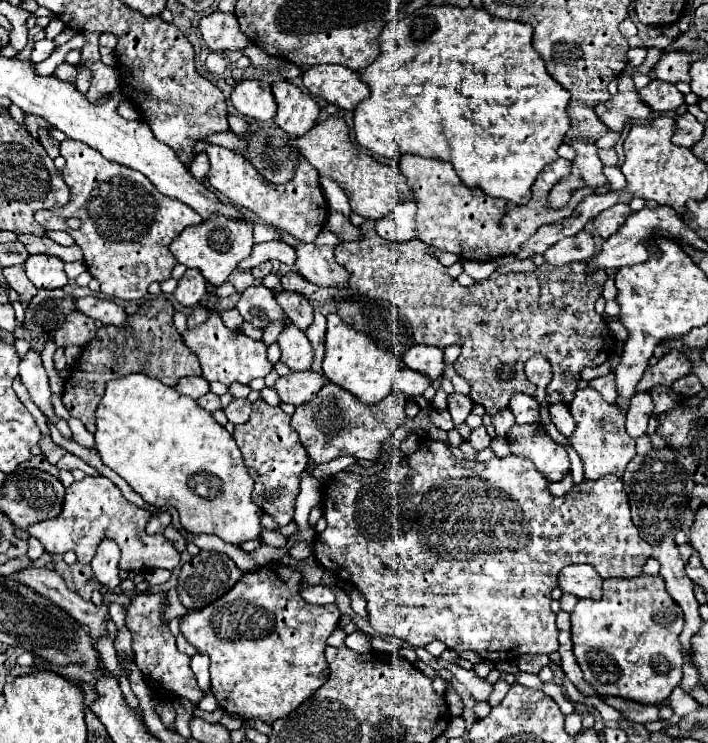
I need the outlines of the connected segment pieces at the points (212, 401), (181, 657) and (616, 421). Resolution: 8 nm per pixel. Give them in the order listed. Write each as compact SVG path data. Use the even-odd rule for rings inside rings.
M206 393L204 397L200 397L198 399L198 405L202 407L202 409L206 409L206 411L218 411L218 409L222 409L222 405L220 405L220 397L218 395L214 395L214 393Z
M166 591L134 595L130 605L126 607L126 627L132 633L132 649L136 655L136 665L142 671L142 677L148 687L168 691L172 693L172 697L184 697L192 705L198 705L204 693L196 685L196 677L190 669L190 657L176 649L176 637L170 633L170 627L164 621L164 609L166 609Z
M586 387L576 391L574 401L570 403L570 413L576 421L576 429L568 441L584 463L584 477L590 481L600 479L608 473L622 477L628 461L636 455L636 441L624 429L626 413L620 409L620 405L604 401L600 393L596 393L592 387Z

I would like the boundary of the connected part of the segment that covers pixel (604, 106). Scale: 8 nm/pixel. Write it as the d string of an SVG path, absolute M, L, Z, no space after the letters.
M622 75L618 79L618 93L608 101L598 103L596 115L610 131L620 133L626 121L646 121L652 117L652 111L648 111L648 107L640 103L634 81L628 75Z

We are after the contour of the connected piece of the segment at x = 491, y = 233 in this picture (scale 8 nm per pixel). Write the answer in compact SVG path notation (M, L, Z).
M402 155L402 171L408 177L408 185L416 193L416 231L418 239L434 245L438 249L446 249L450 253L460 255L462 259L476 259L476 261L492 261L504 255L514 255L520 251L520 245L532 237L542 225L560 223L564 221L586 195L592 195L592 187L582 187L572 191L568 205L554 209L548 203L548 193L552 187L566 175L570 175L572 161L558 159L544 167L534 183L534 193L530 203L514 205L504 199L492 199L482 191L464 187L452 165L436 159L424 159L420 155Z

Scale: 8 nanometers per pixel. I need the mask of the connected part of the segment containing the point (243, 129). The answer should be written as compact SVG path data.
M228 115L228 127L234 133L248 133L250 131L250 127L246 125L246 121L242 117L238 117L238 115Z

